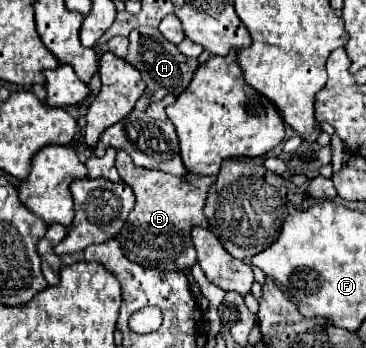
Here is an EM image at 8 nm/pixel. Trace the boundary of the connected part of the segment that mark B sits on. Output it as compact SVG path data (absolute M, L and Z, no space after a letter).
M118 150L116 154L116 168L122 182L126 182L136 194L136 206L128 214L126 226L116 236L124 256L140 266L156 268L164 272L192 270L196 262L196 250L190 238L190 230L194 226L208 228L208 222L204 216L204 204L206 204L208 188L216 178L198 176L198 174L186 174L176 178L160 170L140 168L140 166L134 166L132 158L124 150Z

